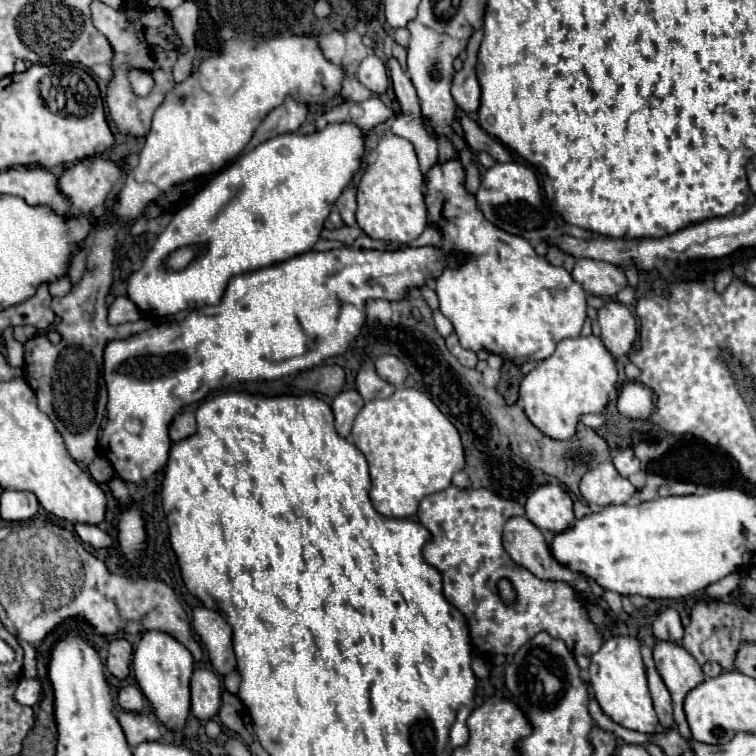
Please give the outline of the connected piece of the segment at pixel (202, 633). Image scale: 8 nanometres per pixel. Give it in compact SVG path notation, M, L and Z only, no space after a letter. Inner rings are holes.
M197 607L193 611L193 629L199 635L201 643L207 647L213 669L223 677L235 671L235 653L231 645L229 623L217 611Z

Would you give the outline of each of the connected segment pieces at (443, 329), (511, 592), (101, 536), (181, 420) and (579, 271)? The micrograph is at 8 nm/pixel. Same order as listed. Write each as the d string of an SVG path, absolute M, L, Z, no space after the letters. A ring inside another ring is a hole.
M433 311L433 319L435 319L435 327L437 327L437 331L439 331L443 337L447 337L447 335L453 333L453 325L451 324L451 321L449 321L441 311Z
M501 579L497 583L497 589L499 589L499 597L503 599L503 603L515 603L515 589L511 587L509 579Z
M75 525L75 531L81 537L81 541L93 545L95 549L109 549L109 547L115 545L115 541L105 531L101 531L99 527L93 527L93 525Z
M185 411L181 413L177 419L173 419L171 423L171 429L169 429L169 435L171 435L171 441L181 441L181 439L187 439L189 435L195 433L195 415Z
M587 257L577 259L571 275L577 283L583 285L587 293L603 299L611 299L623 287L627 287L627 277L621 267L615 267L605 261L587 259Z

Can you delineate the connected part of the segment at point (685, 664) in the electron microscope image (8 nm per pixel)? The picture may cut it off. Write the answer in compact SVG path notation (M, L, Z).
M659 641L653 649L653 659L659 675L663 677L673 697L673 719L675 719L677 731L687 743L691 743L693 737L685 719L683 701L691 689L703 683L703 671L699 663L681 645L671 641Z

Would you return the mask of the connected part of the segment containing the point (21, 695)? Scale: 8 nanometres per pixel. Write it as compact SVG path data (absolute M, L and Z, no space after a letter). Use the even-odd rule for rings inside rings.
M33 677L33 679L21 679L19 685L17 685L17 693L15 693L15 699L23 705L35 705L41 697L41 691L43 691L43 681Z

